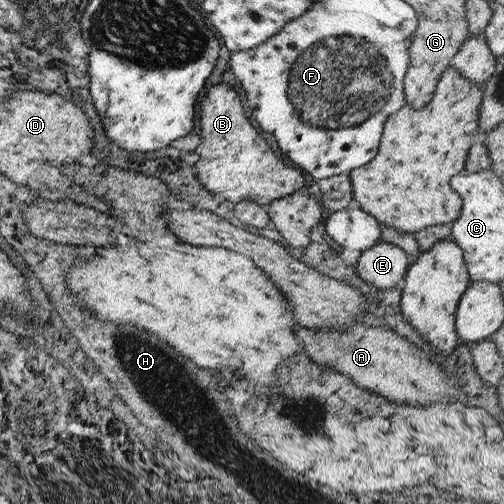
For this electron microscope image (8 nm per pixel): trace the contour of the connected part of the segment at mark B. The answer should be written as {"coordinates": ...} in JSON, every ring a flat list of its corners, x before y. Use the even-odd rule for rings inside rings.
{"coordinates":[[215,84,199,102,199,128,203,140,193,156,193,176,197,178,199,187,203,187,217,198,217,205,235,205,239,201,251,201,258,205,267,206,272,200,287,196,303,186,301,170,291,168,283,160,275,156,269,144,261,138,261,134,251,126,247,116,243,114,241,96,227,84]]}

